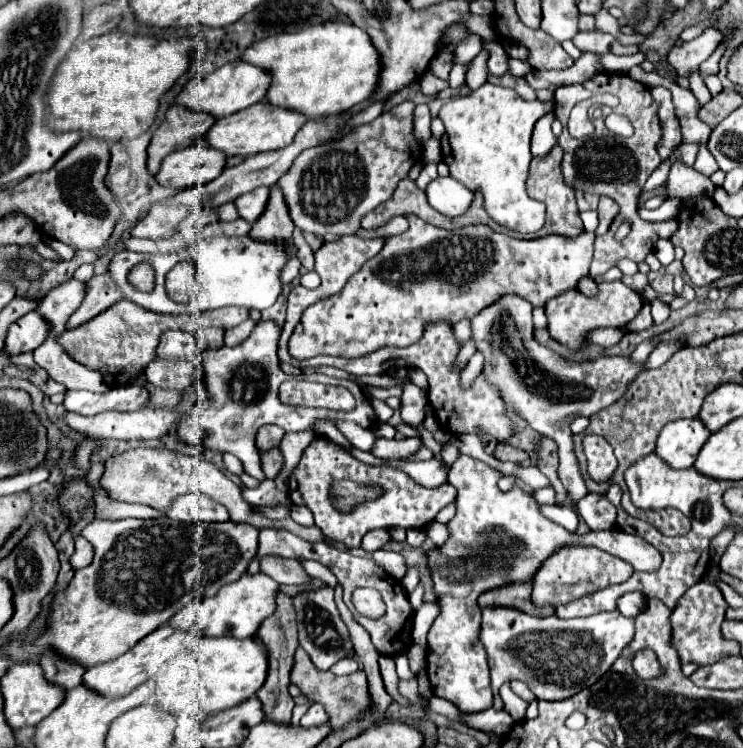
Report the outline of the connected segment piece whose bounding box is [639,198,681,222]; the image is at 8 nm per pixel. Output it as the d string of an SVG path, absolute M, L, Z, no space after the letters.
M667 198L659 208L655 210L647 210L647 208L641 208L641 218L649 220L649 222L661 222L661 220L669 220L669 218L675 218L677 216L677 208L681 206L681 200L677 198Z

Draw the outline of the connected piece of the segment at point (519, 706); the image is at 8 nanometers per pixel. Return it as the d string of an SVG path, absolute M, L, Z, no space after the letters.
M509 682L500 688L499 693L504 703L504 710L506 710L516 722L521 721L520 719L523 720L529 704L518 696L515 696L510 688Z

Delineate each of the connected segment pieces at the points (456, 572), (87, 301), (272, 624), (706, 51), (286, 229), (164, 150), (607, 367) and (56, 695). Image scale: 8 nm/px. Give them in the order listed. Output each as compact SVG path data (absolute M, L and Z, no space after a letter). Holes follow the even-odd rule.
M461 454L455 464L449 470L449 484L453 484L457 488L457 512L455 518L447 524L451 538L445 546L431 550L427 554L429 558L429 568L433 574L433 584L435 584L435 592L437 592L437 600L441 606L441 614L439 618L433 622L429 634L427 634L427 676L433 688L433 694L439 698L445 698L449 702L453 702L461 712L483 712L487 708L493 706L493 694L491 694L491 680L489 680L489 666L487 666L487 652L479 640L479 630L481 630L481 608L477 604L479 594L483 594L485 590L491 588L499 588L505 586L509 582L525 582L529 580L541 566L541 562L545 558L549 558L557 548L567 545L595 546L619 556L621 560L629 562L635 570L643 570L643 572L653 572L659 570L661 566L661 552L657 548L653 548L649 542L645 542L639 536L633 534L623 534L621 530L606 531L590 531L589 534L581 536L581 534L573 534L569 530L565 530L563 526L551 522L549 518L545 518L539 510L537 500L533 498L533 494L521 490L519 486L513 486L507 492L501 492L497 482L501 478L499 470L493 470L491 466L483 464L481 460L475 460L471 456Z
M105 272L101 276L93 276L87 282L87 294L85 294L81 306L67 320L67 328L77 328L77 326L89 322L91 318L95 318L97 314L101 314L103 310L107 310L109 306L113 306L119 300L123 300L123 294L117 288L117 284L111 280L109 272Z
M285 594L277 596L277 612L267 618L257 636L265 642L267 650L269 650L269 674L265 684L261 686L261 690L257 690L257 696L263 702L263 710L265 716L277 722L291 722L291 710L293 710L293 698L289 696L287 688L291 684L289 676L291 676L291 668L293 668L293 658L295 658L295 650L299 648L299 640L297 640L297 622L295 622L295 610L293 610L293 600Z
M708 28L695 40L683 42L681 46L675 46L667 60L677 70L677 76L687 76L691 70L697 70L701 62L705 62L711 52L717 48L723 39L722 34L715 28Z
M271 186L269 206L267 206L265 214L253 224L249 236L251 238L261 238L261 242L263 240L273 242L273 238L277 238L277 242L289 242L289 254L295 256L297 248L293 244L291 232L293 232L293 222L289 218L289 210L285 206L283 194L281 194L279 186Z
M173 106L149 144L147 150L149 172L157 174L167 154L181 148L189 148L199 140L201 142L207 140L207 132L215 124L215 120L217 120L215 116L209 116L205 112L195 112L185 106Z
M503 296L495 304L483 308L473 318L473 338L477 350L485 354L483 374L501 388L503 400L511 404L519 416L523 416L537 432L553 438L559 446L559 478L573 500L581 500L587 494L579 462L573 452L573 434L569 424L579 416L591 416L601 408L611 406L625 394L636 376L645 371L645 362L635 364L629 356L609 356L593 362L571 362L549 348L541 346L533 338L533 306L521 296ZM507 322L513 322L517 336L503 336Z
M23 662L9 668L9 672L1 678L1 692L5 696L7 722L15 730L23 726L37 726L37 722L45 720L65 700L65 688L53 686L53 682L43 676L41 666L35 662Z

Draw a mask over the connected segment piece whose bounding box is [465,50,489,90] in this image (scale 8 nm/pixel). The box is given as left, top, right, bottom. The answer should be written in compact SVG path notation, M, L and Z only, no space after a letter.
M483 50L483 52L473 60L473 64L471 64L469 72L467 72L467 82L465 82L471 90L475 90L475 88L479 88L481 84L485 84L485 64L487 64L487 58L489 58L489 52Z

